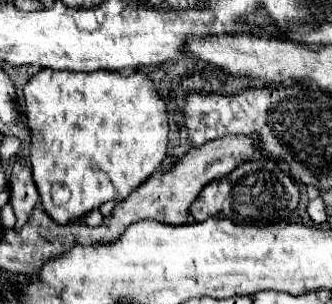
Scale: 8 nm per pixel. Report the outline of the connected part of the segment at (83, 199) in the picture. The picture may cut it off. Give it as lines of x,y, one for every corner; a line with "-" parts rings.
41,69
27,81
23,91
27,103
27,121
31,123
33,133
33,181
41,195
43,209
57,223
79,219
81,215
97,209
105,201
123,201
135,187
139,187
149,175
153,175
167,157
167,103
163,101
153,81
141,71
121,75
117,71
73,73

